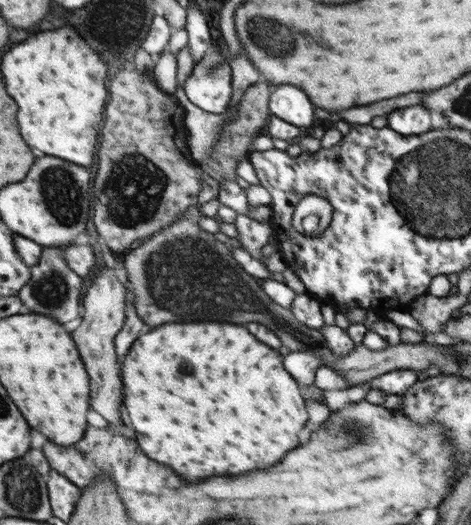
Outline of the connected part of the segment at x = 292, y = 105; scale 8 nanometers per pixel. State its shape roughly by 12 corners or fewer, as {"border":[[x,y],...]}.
{"border":[[293,86],[270,92],[268,111],[295,127],[313,122],[313,106]]}

